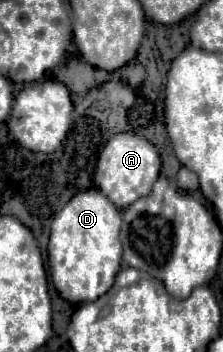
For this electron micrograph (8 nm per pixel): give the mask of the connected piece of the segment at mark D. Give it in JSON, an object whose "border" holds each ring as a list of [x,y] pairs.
{"border":[[[90,188],[84,192],[78,192],[52,220],[50,226],[50,242],[48,242],[48,264],[50,264],[50,276],[52,282],[60,294],[60,298],[68,300],[70,304],[82,304],[82,302],[94,302],[102,294],[110,290],[114,284],[114,278],[122,264],[122,246],[118,240],[120,234],[120,210],[98,190]]]}

